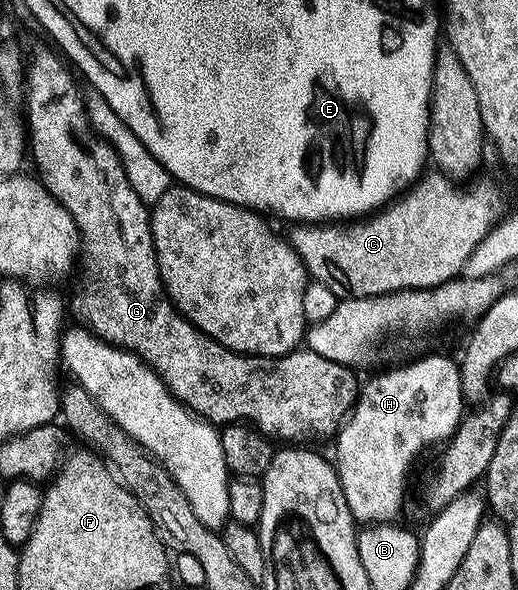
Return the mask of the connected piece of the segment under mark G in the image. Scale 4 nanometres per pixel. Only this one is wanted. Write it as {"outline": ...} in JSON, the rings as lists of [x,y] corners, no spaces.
{"outline":[[[35,45],[26,54],[24,64],[24,80],[23,89],[25,93],[25,105],[27,107],[27,133],[29,137],[29,151],[35,155],[35,161],[39,164],[38,176],[43,185],[51,192],[52,197],[63,206],[63,210],[73,219],[73,223],[79,232],[79,244],[81,246],[81,265],[83,261],[83,269],[92,277],[95,282],[88,287],[84,293],[79,293],[71,301],[71,309],[69,305],[69,313],[76,317],[80,326],[86,327],[95,334],[96,337],[103,341],[108,341],[117,349],[127,349],[130,353],[136,353],[139,358],[147,365],[155,370],[155,374],[159,376],[165,384],[167,390],[176,397],[182,405],[187,406],[193,413],[199,414],[205,421],[211,422],[216,427],[224,427],[235,422],[246,422],[250,426],[254,426],[268,439],[276,439],[275,437],[303,437],[306,433],[316,433],[319,437],[330,438],[342,426],[345,418],[355,408],[355,401],[359,398],[361,381],[355,378],[355,369],[350,365],[342,365],[333,359],[325,359],[325,355],[317,355],[313,350],[306,347],[292,349],[290,353],[281,355],[280,357],[251,357],[248,353],[234,353],[232,349],[226,349],[220,341],[214,341],[207,333],[202,333],[200,329],[188,321],[178,309],[171,303],[167,290],[163,287],[163,281],[159,277],[159,268],[157,267],[157,259],[155,258],[155,248],[153,247],[153,235],[151,234],[151,215],[149,205],[138,198],[137,192],[133,191],[133,187],[129,185],[129,180],[125,175],[125,168],[121,165],[121,159],[109,142],[104,141],[98,134],[92,132],[87,122],[87,112],[84,107],[84,98],[82,92],[73,81],[72,75],[69,73],[70,68],[66,62],[56,53],[56,55],[45,45]]]}

